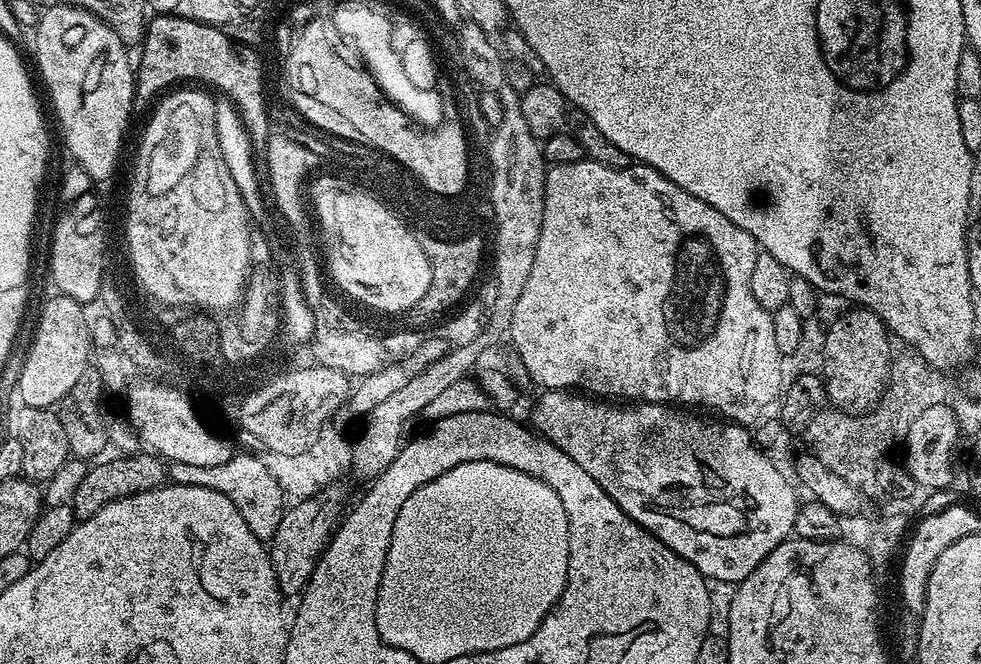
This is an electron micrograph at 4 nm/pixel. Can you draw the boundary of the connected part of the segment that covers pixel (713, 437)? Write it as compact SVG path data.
M549 388L539 394L541 396L537 395L533 402L531 427L539 435L554 442L554 446L558 446L558 450L562 450L562 454L570 454L570 458L574 458L574 462L578 462L578 466L582 466L582 470L586 470L586 474L590 474L590 478L594 478L594 482L598 482L598 486L602 486L602 490L606 490L606 494L610 494L610 498L614 498L614 502L618 502L618 506L627 516L634 518L634 522L638 522L638 526L642 526L647 532L654 534L654 538L658 538L666 547L674 550L674 554L686 558L686 562L693 564L704 575L705 580L709 582L717 580L718 583L729 584L729 586L739 584L779 544L793 535L797 512L796 503L792 500L793 495L792 493L786 494L786 491L789 490L787 483L773 469L771 458L765 454L763 447L757 441L756 444L752 441L752 436L748 433L751 431L745 425L721 422L719 419L704 421L700 416L691 416L688 413L691 411L677 410L666 404L632 402L627 406L621 406L616 402L601 402L588 394L577 394L572 390L558 388Z

